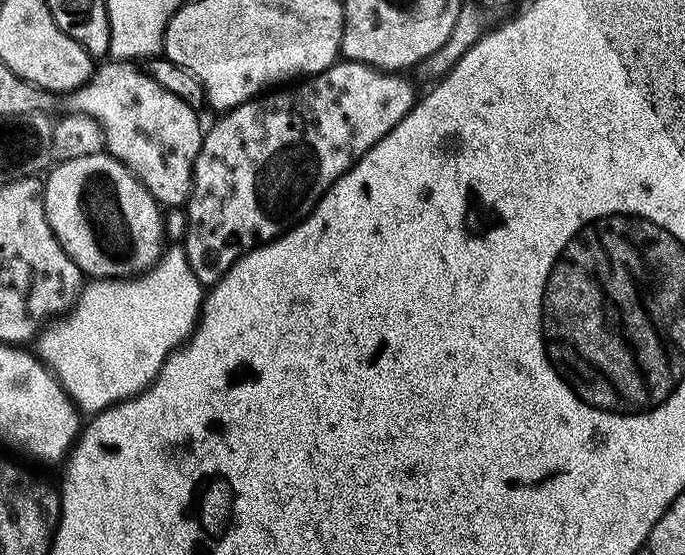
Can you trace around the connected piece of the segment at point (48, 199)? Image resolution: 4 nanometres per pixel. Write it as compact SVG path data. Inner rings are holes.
M107 151L90 154L86 158L62 160L47 173L43 186L44 209L50 230L54 230L62 250L66 250L85 277L119 280L141 276L159 262L166 247L161 205L156 203L146 186L142 186L140 179L121 160L115 160Z

